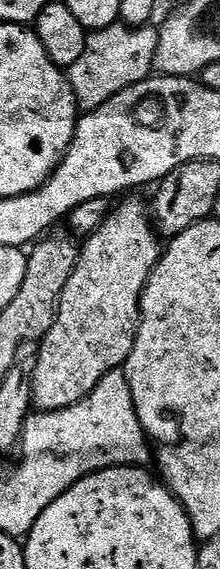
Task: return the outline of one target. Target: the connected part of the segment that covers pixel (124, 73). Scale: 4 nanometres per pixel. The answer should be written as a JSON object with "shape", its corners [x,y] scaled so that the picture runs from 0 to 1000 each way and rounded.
{"shape":[[[532,39],[395,62],[382,91],[341,112],[309,120],[300,130],[368,192],[427,193],[564,153],[636,146],[686,132],[705,84],[718,83],[718,53],[691,47],[682,42],[591,47]]]}

